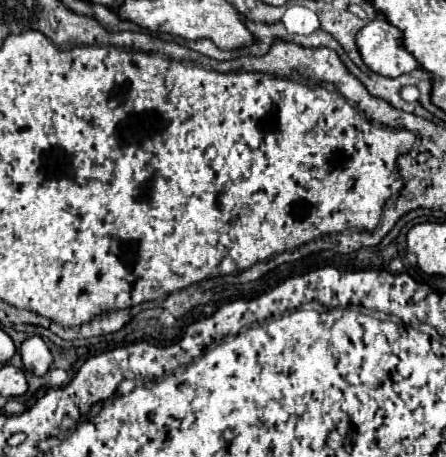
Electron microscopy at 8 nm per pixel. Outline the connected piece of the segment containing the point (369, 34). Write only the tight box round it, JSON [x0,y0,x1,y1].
[355,17,417,77]

